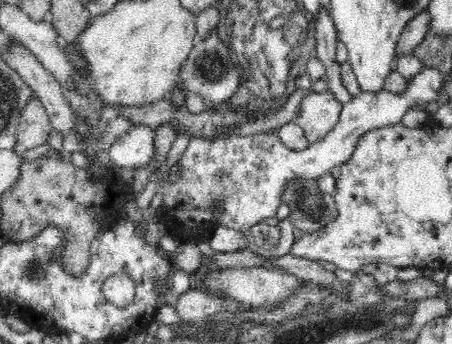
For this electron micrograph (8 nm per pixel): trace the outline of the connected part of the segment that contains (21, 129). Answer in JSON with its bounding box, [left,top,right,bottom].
[16,97,53,149]

